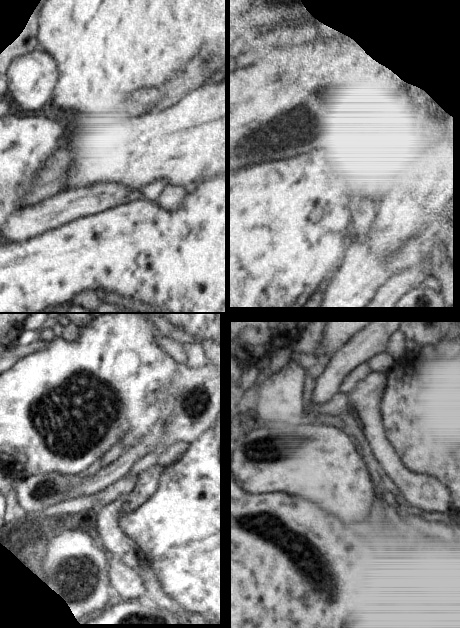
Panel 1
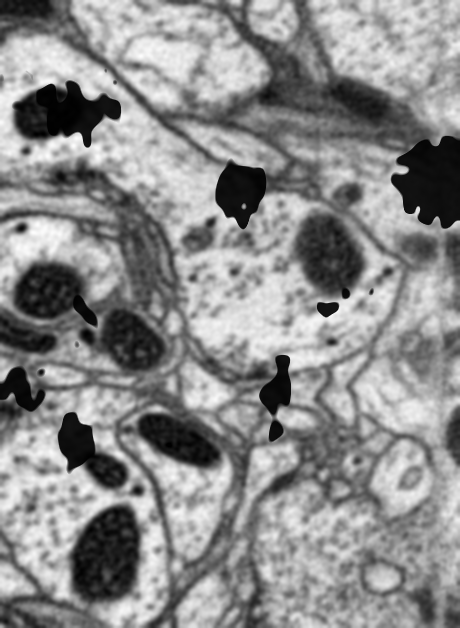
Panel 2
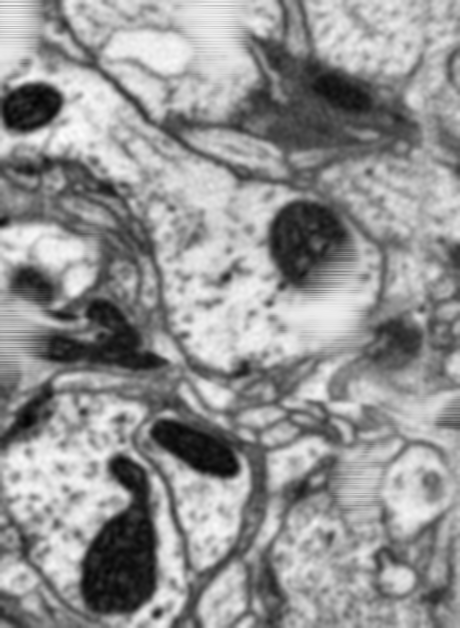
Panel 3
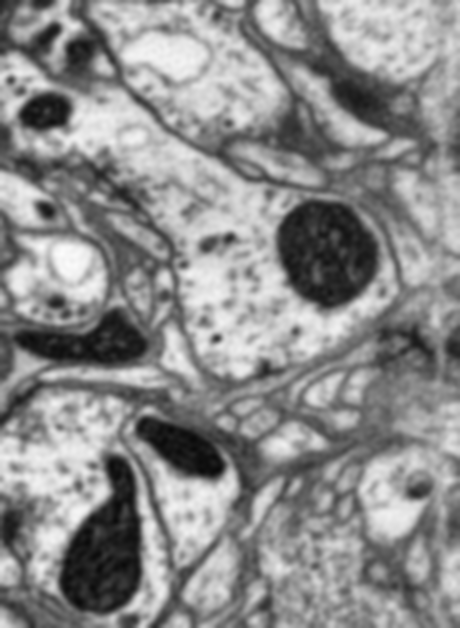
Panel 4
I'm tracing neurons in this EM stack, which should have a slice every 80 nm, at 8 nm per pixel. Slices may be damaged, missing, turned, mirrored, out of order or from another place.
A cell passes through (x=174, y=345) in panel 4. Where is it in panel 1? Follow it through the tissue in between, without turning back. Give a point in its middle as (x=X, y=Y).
(x=280, y=397)

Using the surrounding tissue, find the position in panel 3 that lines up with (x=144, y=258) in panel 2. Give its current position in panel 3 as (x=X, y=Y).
(x=128, y=253)

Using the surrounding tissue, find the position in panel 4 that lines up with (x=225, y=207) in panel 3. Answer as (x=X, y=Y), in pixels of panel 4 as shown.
(x=241, y=212)

